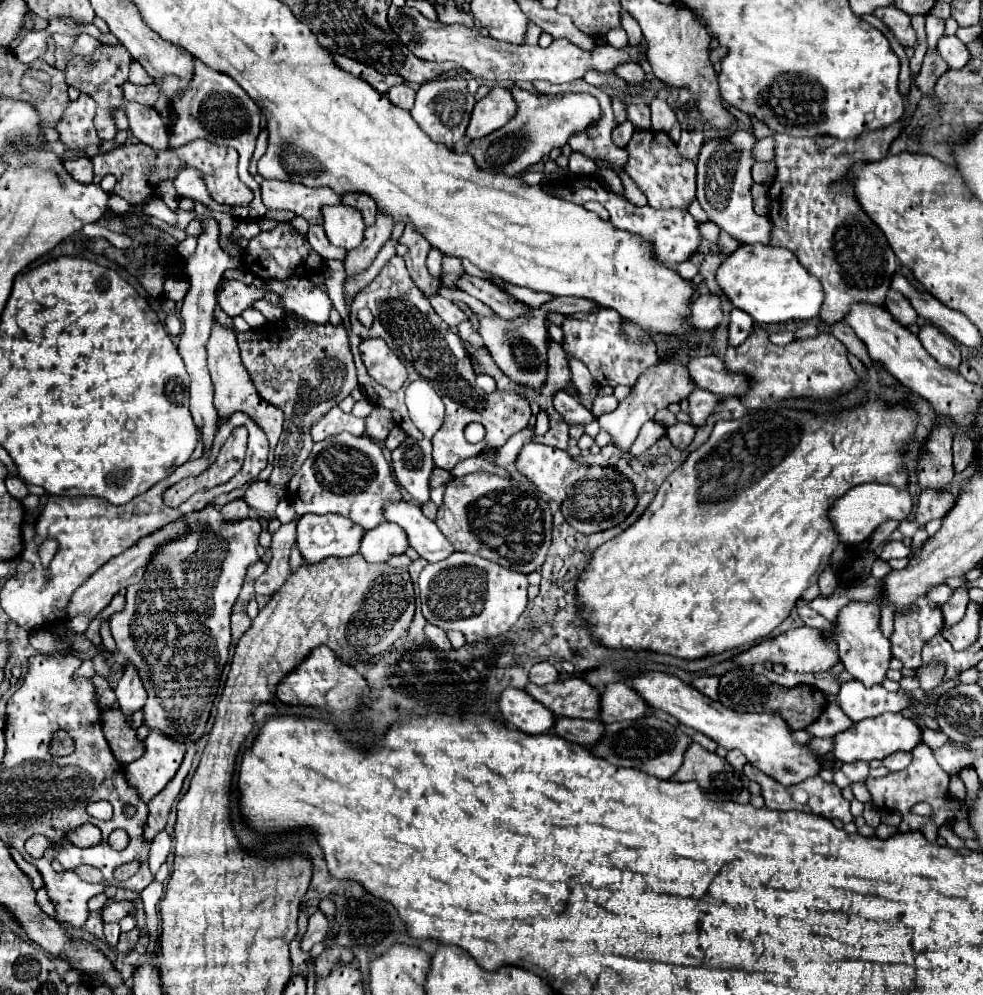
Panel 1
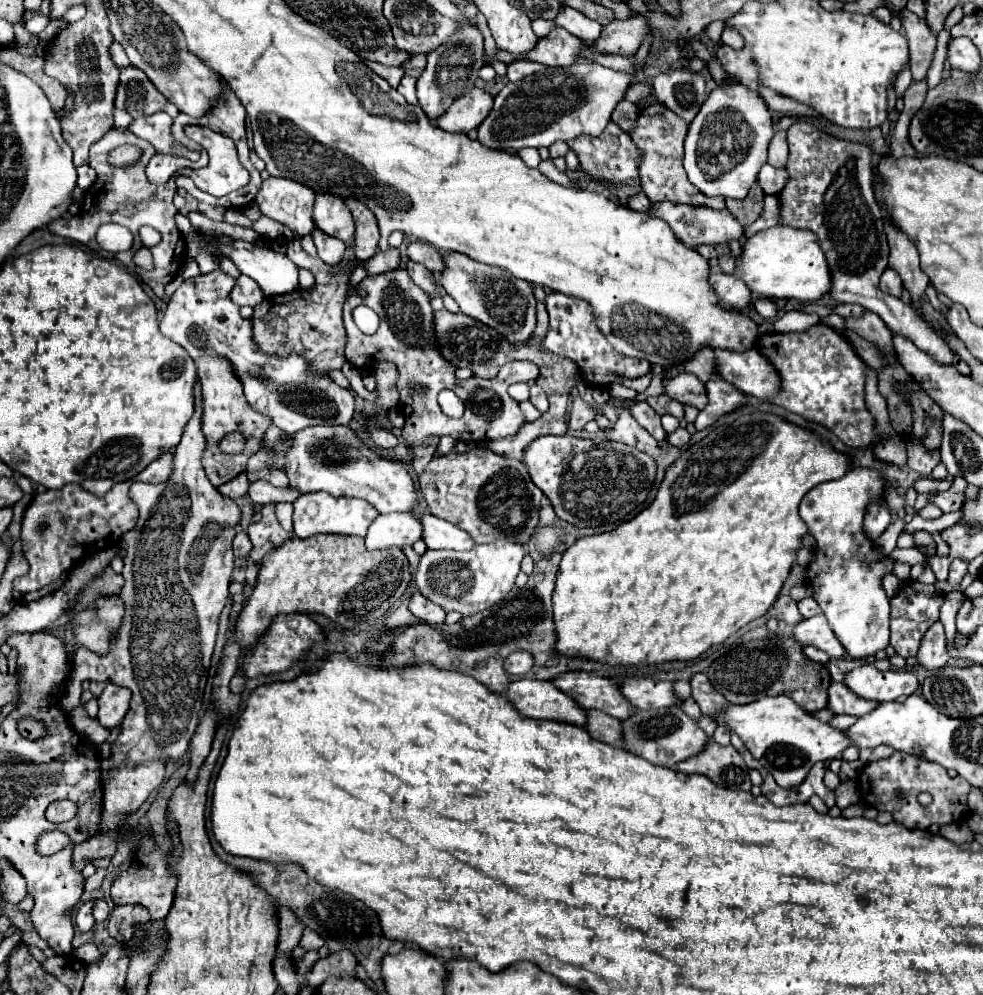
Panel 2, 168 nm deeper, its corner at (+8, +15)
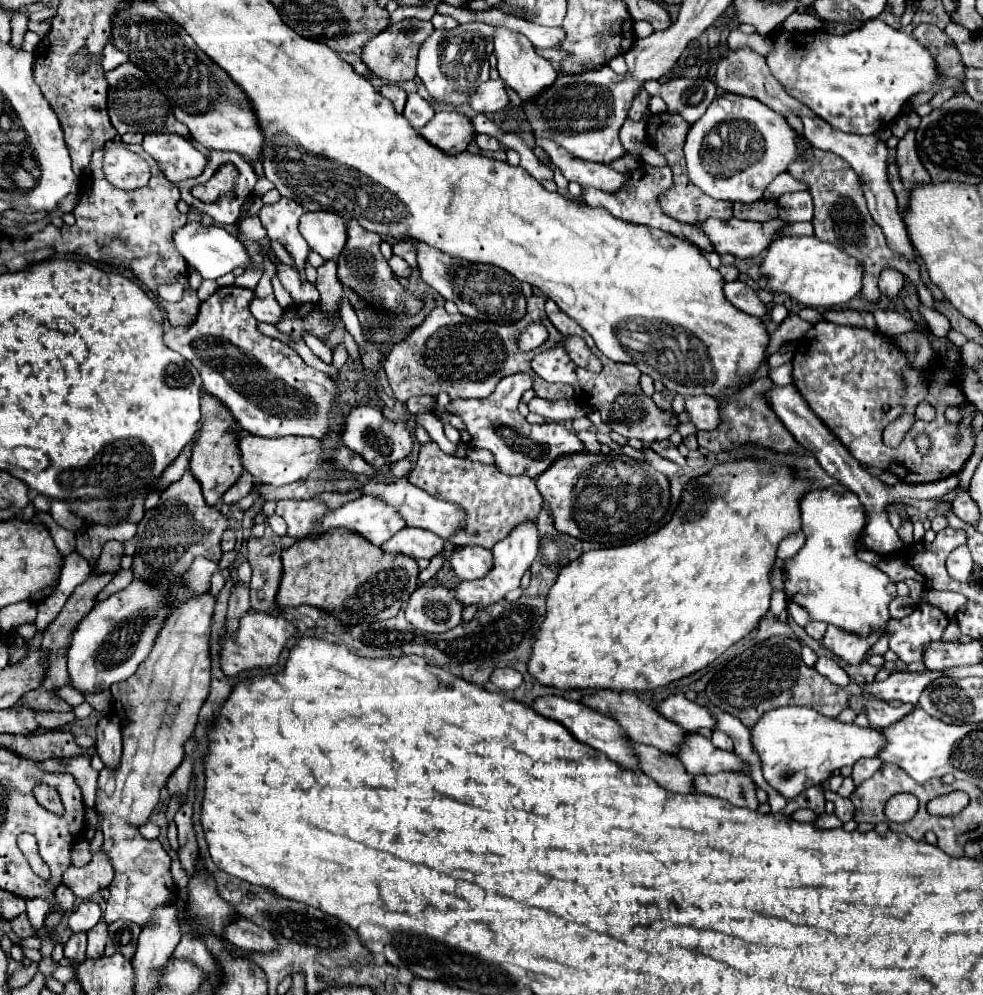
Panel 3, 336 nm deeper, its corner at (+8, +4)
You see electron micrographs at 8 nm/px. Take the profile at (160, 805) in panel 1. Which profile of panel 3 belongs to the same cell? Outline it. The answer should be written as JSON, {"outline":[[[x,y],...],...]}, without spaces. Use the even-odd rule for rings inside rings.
{"outline":[[[60,884],[56,887],[56,903],[58,903],[60,909],[70,911],[74,907],[74,903],[76,903],[76,897],[74,897],[74,893],[70,889],[66,889],[65,885]]]}

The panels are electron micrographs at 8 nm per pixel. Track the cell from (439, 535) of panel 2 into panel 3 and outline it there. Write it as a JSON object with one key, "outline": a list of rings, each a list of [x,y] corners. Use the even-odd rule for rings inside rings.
{"outline":[[[460,547],[454,549],[448,559],[460,579],[482,579],[490,573],[492,551],[482,547]]]}

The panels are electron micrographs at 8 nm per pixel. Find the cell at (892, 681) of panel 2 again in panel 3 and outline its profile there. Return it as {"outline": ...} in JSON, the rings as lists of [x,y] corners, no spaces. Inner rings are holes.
{"outline":[[[924,669],[924,671],[896,671],[892,673],[886,681],[880,681],[880,683],[868,683],[864,685],[864,691],[870,695],[870,697],[876,697],[876,699],[882,699],[882,701],[902,701],[902,703],[918,703],[922,691],[938,677],[942,677],[944,671],[930,671],[930,669]]]}

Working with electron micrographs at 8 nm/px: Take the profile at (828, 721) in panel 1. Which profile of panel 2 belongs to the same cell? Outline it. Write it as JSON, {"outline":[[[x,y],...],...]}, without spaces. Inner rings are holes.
{"outline":[[[832,682],[828,688],[828,710],[832,714],[848,714],[848,716],[864,716],[866,712],[874,710],[878,702],[862,700],[854,696],[842,682]]]}

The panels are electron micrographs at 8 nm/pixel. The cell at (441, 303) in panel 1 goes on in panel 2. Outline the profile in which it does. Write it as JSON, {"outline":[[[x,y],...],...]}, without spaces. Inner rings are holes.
{"outline":[[[408,262],[406,266],[406,272],[410,274],[410,278],[428,294],[434,294],[436,292],[436,280],[434,280],[434,274],[426,268],[422,268],[422,264],[416,264],[416,262]]]}

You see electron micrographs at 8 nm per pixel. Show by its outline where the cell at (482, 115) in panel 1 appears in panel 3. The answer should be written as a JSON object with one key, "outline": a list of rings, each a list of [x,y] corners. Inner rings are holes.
{"outline":[[[440,111],[436,113],[418,133],[434,147],[448,155],[456,155],[466,151],[470,139],[474,137],[474,129],[468,117],[456,111]]]}

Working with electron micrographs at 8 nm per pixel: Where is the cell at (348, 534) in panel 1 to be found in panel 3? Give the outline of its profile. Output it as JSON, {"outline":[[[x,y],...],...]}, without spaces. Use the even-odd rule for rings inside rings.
{"outline":[[[364,495],[356,501],[350,501],[330,511],[322,519],[322,525],[314,535],[332,527],[348,527],[352,531],[358,531],[366,539],[370,539],[374,545],[382,545],[394,533],[404,529],[406,521],[388,503],[382,503],[380,499],[374,499],[370,495],[368,497]]]}

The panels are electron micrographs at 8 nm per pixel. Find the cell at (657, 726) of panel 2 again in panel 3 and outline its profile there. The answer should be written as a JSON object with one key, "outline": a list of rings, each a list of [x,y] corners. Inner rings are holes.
{"outline":[[[690,733],[682,743],[682,751],[674,757],[678,757],[686,771],[692,775],[714,775],[718,771],[744,771],[746,775],[750,773],[748,763],[742,763],[734,751],[716,749],[710,739],[698,733]]]}

